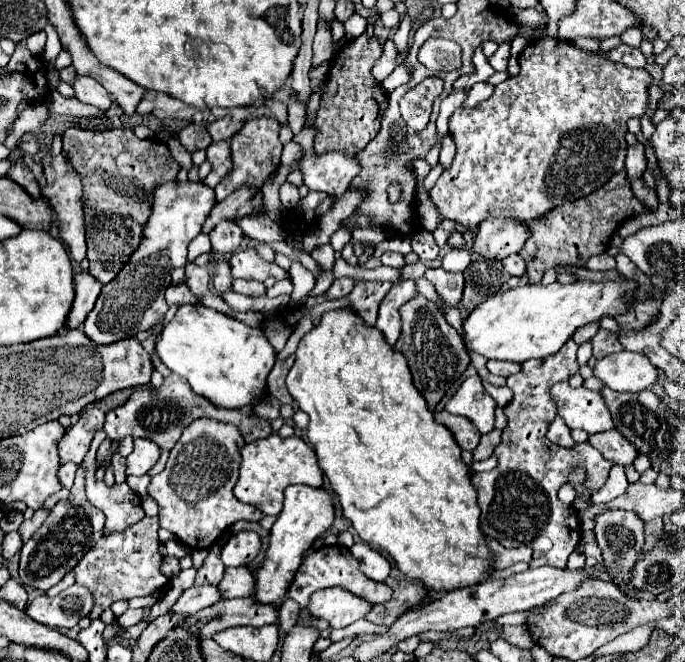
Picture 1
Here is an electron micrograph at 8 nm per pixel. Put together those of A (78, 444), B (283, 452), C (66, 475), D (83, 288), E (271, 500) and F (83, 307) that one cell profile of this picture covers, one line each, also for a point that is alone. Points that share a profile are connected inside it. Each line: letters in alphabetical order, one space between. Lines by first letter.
A
B E
C
D F

